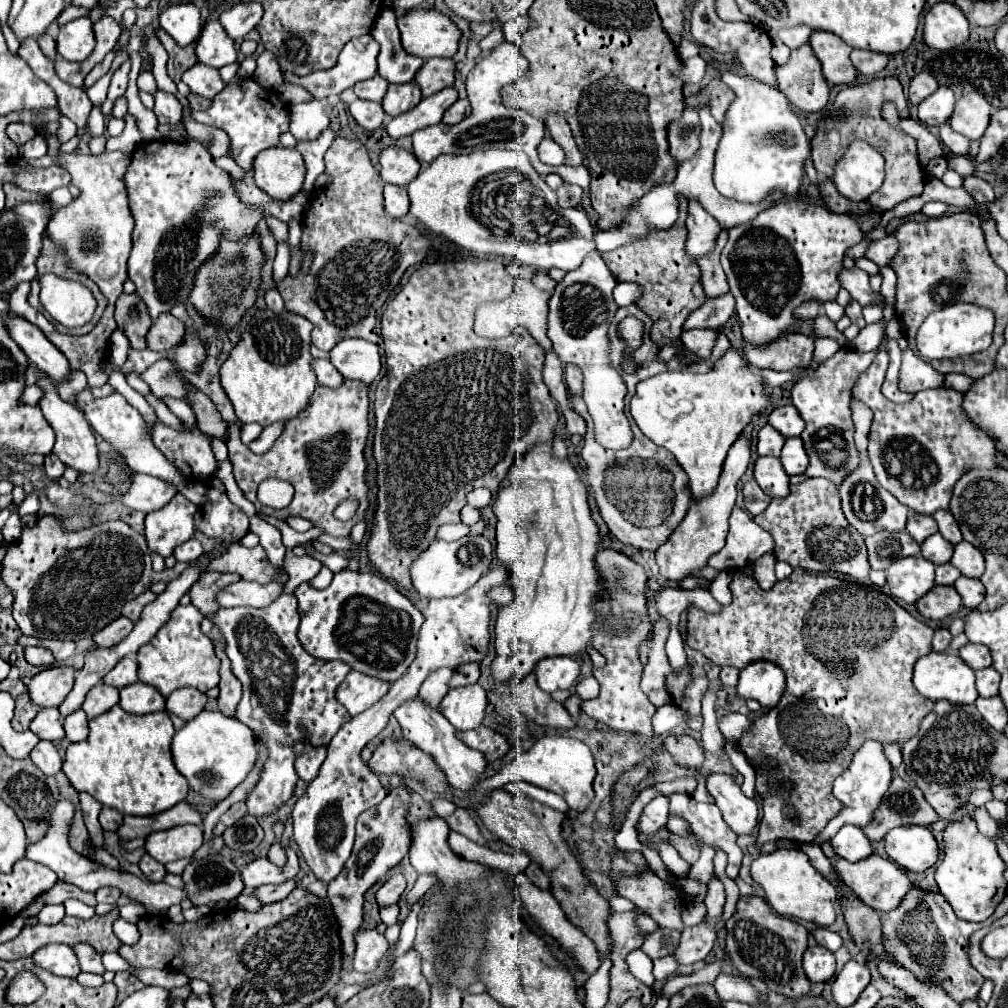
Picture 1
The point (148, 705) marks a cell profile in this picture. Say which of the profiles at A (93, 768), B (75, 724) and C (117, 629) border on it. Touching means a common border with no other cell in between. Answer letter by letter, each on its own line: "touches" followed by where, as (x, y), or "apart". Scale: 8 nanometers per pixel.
A: touches (138, 713)
B: apart
C: apart

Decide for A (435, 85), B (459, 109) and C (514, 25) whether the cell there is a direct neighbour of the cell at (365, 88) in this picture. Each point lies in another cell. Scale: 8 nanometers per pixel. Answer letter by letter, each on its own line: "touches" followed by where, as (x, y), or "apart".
A: apart
B: apart
C: apart

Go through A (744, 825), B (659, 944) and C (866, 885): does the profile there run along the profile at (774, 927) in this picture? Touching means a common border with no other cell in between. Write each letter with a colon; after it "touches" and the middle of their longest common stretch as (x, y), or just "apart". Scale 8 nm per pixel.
A: apart
B: apart
C: apart

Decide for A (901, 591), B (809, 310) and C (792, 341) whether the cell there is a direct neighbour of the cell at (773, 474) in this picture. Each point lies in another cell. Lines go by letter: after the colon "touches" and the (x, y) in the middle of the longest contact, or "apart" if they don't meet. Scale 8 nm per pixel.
A: apart
B: apart
C: apart

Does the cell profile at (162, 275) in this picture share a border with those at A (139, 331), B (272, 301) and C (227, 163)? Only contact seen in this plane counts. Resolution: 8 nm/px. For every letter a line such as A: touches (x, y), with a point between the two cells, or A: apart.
A: touches (144, 305)
B: apart
C: touches (223, 168)

